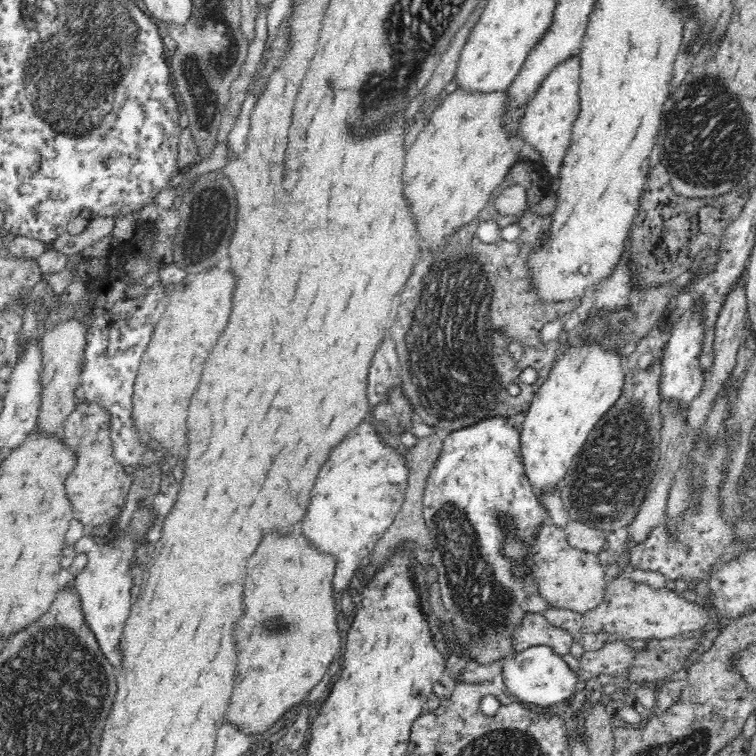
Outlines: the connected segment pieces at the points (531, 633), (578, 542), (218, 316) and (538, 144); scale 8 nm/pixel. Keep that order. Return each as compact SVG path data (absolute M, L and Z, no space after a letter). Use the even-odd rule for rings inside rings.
M530 613L521 630L517 632L517 650L522 651L536 644L553 645L562 655L568 654L575 640L561 625L556 625L542 613Z
M570 519L565 528L568 533L569 543L574 548L588 552L604 552L607 549L611 532L595 526L588 526L578 519Z
M214 267L209 271L191 273L180 282L174 284L169 294L170 304L165 316L158 324L158 330L154 330L150 343L142 356L138 374L133 382L133 395L130 406L130 420L134 422L136 430L156 440L162 448L170 450L174 456L178 456L186 446L186 408L190 404L190 398L198 386L198 380L202 376L202 364L210 352L210 348L216 344L218 336L228 324L230 316L230 292L234 288L234 280L230 272Z
M578 58L572 62L564 63L552 72L552 76L542 83L541 90L533 96L532 102L521 120L519 134L528 142L532 149L540 154L543 167L551 176L556 176L562 164L564 155L573 131L574 121L581 111L581 100L579 97L580 63Z

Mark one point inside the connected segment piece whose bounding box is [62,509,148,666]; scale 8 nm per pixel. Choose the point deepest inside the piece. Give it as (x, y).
(102, 588)

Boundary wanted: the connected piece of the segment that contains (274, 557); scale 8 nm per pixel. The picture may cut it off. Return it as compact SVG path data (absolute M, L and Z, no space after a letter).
M268 536L250 558L242 600L244 614L232 628L236 644L236 680L222 722L232 725L245 736L251 747L261 746L263 739L281 728L278 723L281 717L306 700L314 687L322 682L330 662L338 654L340 636L332 594L334 566L334 558L330 555L318 556L316 552L310 552L310 548L302 544L302 536Z

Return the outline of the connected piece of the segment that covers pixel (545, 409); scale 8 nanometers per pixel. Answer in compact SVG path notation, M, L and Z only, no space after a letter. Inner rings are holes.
M570 338L568 350L564 353L549 372L546 382L536 391L529 408L524 413L522 430L519 432L519 458L522 460L523 474L530 483L530 488L538 498L548 498L558 490L559 484L566 476L568 469L573 466L577 452L581 450L586 438L593 431L596 422L602 414L614 404L622 390L623 359L616 353L604 351L598 345L582 345Z

